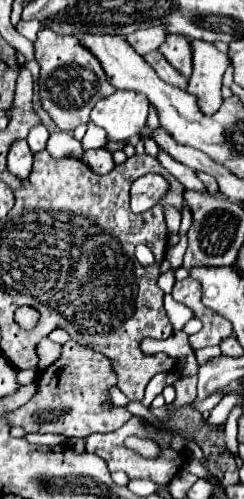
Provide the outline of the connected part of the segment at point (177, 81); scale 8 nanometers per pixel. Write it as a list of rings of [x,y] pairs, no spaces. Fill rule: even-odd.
[[[157,50],[155,52],[151,52],[151,54],[147,54],[145,56],[145,62],[147,64],[151,64],[153,68],[155,68],[155,72],[159,74],[159,78],[163,80],[163,82],[167,82],[167,84],[173,84],[173,86],[177,86],[177,88],[187,88],[187,78],[185,76],[181,76]]]

